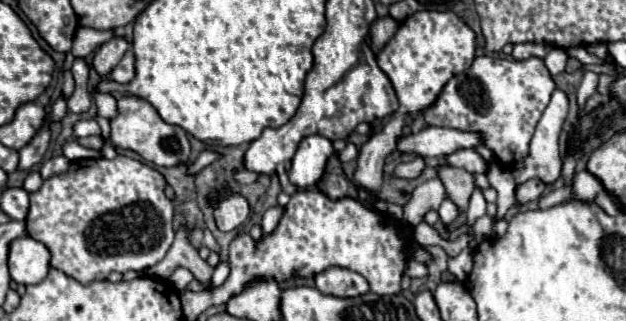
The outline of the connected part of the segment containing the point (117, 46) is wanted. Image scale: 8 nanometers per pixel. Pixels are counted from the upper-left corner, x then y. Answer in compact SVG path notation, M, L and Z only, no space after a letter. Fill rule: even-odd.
M114 37L106 45L100 45L92 57L92 67L98 75L106 77L122 59L122 55L128 51L128 43L122 37Z

